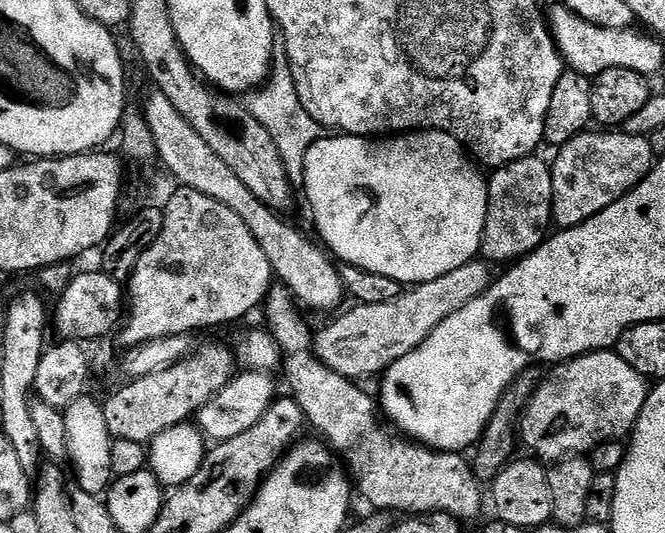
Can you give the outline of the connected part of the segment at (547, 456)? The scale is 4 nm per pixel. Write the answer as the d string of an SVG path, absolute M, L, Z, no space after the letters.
M614 350L575 356L572 360L555 365L529 398L528 406L520 418L519 439L522 444L524 440L525 446L532 451L529 453L541 462L559 462L574 456L584 456L591 453L595 444L627 437L635 428L636 419L642 414L642 406L649 391L645 377L640 376L638 370L630 366L630 362L622 362L622 358Z

